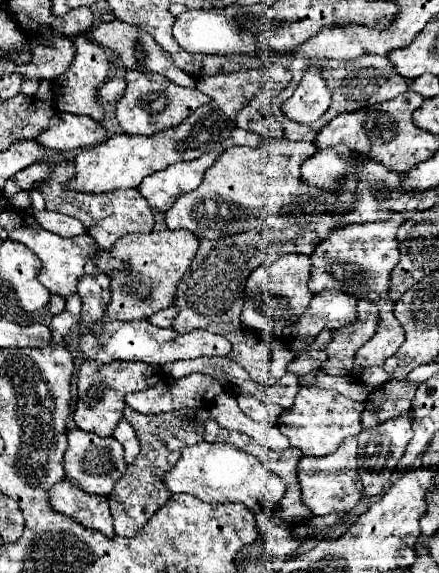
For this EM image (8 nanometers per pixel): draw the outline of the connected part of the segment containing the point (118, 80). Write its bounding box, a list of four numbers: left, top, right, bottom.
[98,67,124,103]

